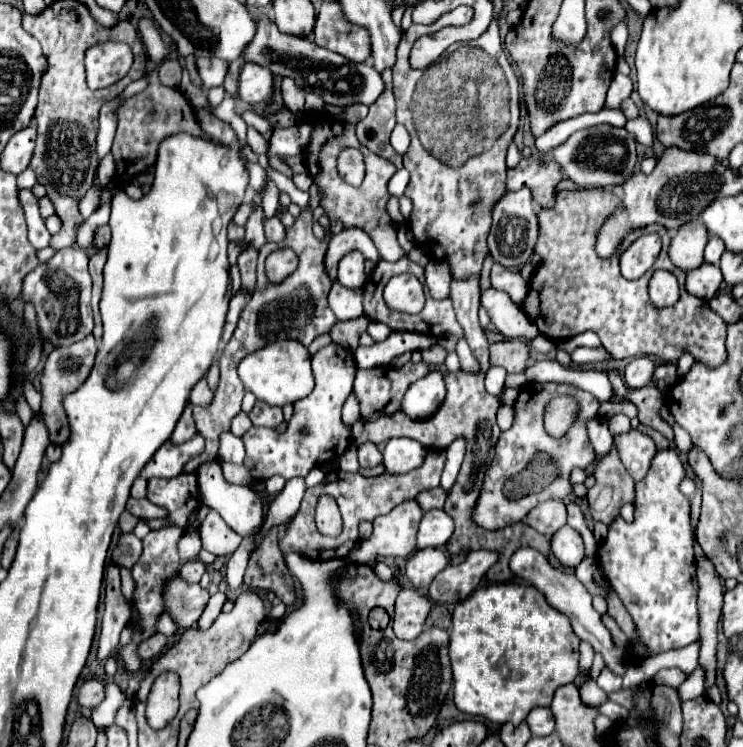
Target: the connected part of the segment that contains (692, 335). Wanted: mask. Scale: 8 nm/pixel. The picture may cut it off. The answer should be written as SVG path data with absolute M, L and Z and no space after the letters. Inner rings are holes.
M581 188L581 190L559 192L555 208L539 212L541 230L539 230L539 240L537 240L537 246L535 246L535 254L543 256L543 262L537 268L537 272L533 274L529 292L527 292L525 300L519 304L519 308L537 324L539 334L545 334L551 340L567 340L567 338L573 338L573 336L585 332L585 330L595 332L601 338L601 342L603 342L603 346L605 346L605 350L611 358L657 356L663 362L677 362L683 352L689 352L695 358L695 362L703 362L709 368L721 366L727 360L727 352L725 352L727 324L723 322L723 318L719 318L719 314L715 314L707 306L707 302L703 302L701 298L695 298L695 296L685 292L685 288L683 288L685 272L675 268L671 264L669 256L667 256L667 248L669 248L671 238L669 238L669 234L663 226L651 224L647 228L635 230L635 232L627 234L623 244L621 244L619 252L627 250L631 246L631 242L635 242L643 234L655 232L655 234L661 236L661 242L663 242L661 254L659 254L657 262L651 266L651 270L647 270L639 280L623 278L623 274L619 270L619 258L613 256L609 260L601 260L595 254L595 238L597 238L595 232L599 230L603 220L615 210L615 206L619 206L619 196L613 190L609 190L609 188ZM659 268L673 272L679 280L679 286L681 286L681 296L679 296L677 304L669 306L669 308L663 308L663 310L655 308L649 300L649 294L647 294L647 282L649 282L651 274Z

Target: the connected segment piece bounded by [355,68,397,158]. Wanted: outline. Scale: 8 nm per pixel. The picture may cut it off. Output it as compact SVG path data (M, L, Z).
M386 68L382 72L385 82L383 98L379 98L375 104L371 104L369 114L355 124L355 134L363 146L367 146L372 152L382 158L387 154L397 154L389 142L390 132L396 125L396 103L393 100L392 70Z

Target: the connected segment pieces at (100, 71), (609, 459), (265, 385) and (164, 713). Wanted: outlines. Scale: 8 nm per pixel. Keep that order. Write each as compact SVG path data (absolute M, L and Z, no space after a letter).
M105 42L85 54L87 86L91 90L107 88L121 80L131 68L131 48L123 42Z
M615 448L609 456L601 458L593 476L597 478L597 484L587 494L591 516L595 522L611 526L619 516L621 506L635 500L635 482L621 464Z
M295 340L289 342L271 342L265 348L249 354L239 364L239 378L249 392L255 394L257 400L283 408L285 404L295 404L297 400L305 398L313 390L313 372L311 372L311 358L305 346Z
M173 672L161 674L147 698L147 722L155 730L167 726L179 708L179 678Z

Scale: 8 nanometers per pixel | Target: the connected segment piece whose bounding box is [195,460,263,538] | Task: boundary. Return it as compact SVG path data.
M217 460L201 464L195 474L197 474L197 484L199 484L199 494L201 494L201 500L203 500L205 506L217 510L217 512L221 514L221 518L223 518L237 534L241 534L243 538L247 538L247 536L251 536L251 534L257 534L259 522L263 522L263 504L261 504L259 494L257 494L251 486L229 484L229 482L223 478L221 464L219 464Z

